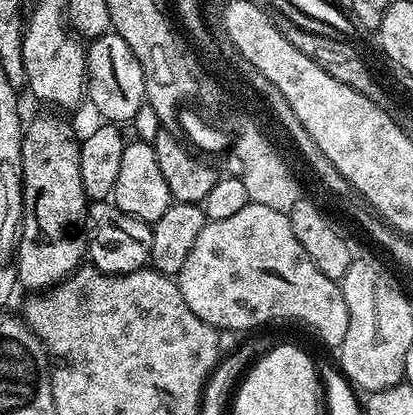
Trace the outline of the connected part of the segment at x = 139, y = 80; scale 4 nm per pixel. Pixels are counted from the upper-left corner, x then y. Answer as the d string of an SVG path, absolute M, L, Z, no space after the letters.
M105 33L87 44L88 78L86 80L86 99L101 115L101 120L112 125L132 122L134 113L146 102L144 97L144 74L138 57L130 53L130 45L115 33Z

